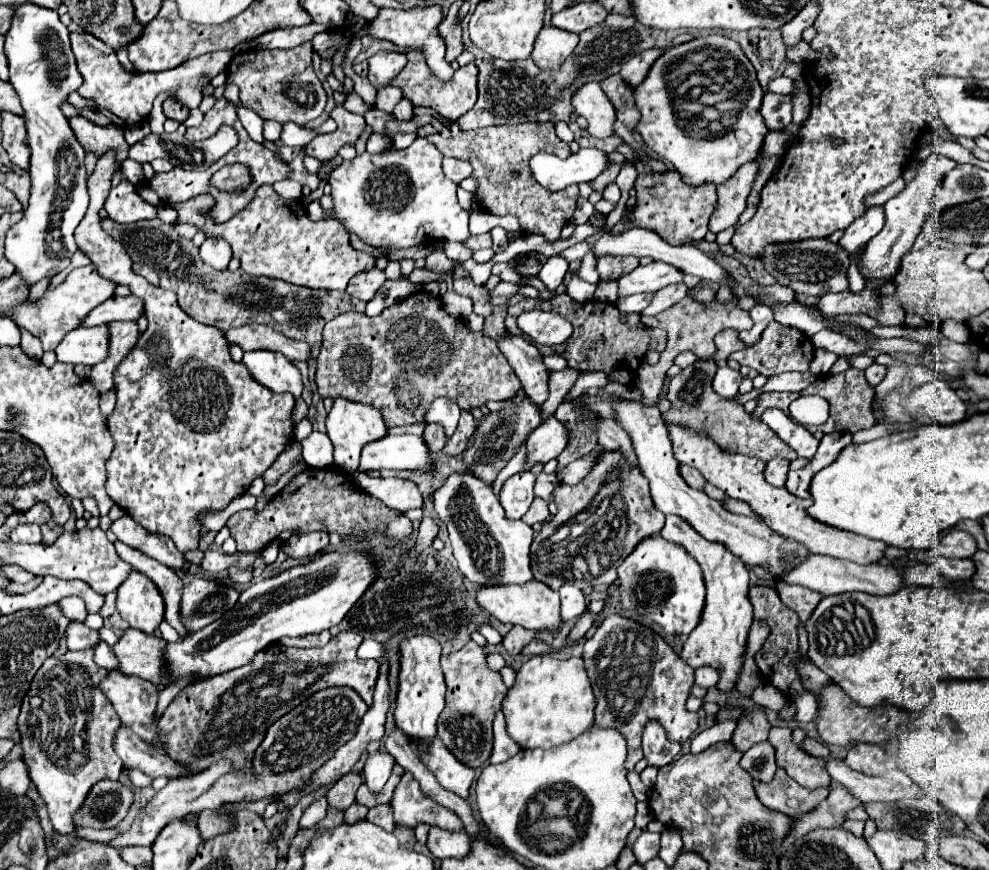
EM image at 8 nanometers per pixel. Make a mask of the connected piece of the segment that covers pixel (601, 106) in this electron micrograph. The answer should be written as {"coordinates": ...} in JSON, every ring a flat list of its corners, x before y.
{"coordinates":[[586,82,572,94,574,112,588,122,588,132,594,138,612,136,614,108,610,106,606,94,600,90,598,82]]}

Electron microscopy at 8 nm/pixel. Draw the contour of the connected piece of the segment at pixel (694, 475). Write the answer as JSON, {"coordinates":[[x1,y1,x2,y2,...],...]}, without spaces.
{"coordinates":[[680,466,680,476,686,480,686,484,690,488,696,488,696,490,702,490,704,484,706,484,702,474,696,468,692,468,692,466]]}

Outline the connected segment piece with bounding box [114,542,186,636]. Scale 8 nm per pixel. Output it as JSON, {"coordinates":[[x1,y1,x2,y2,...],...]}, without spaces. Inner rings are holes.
{"coordinates":[[114,542,114,546,116,546,116,554,120,558,124,558,124,562,132,564,134,570,144,574,146,578,150,578,158,586,158,590,160,590,160,594,164,598,164,606,166,606,166,616,164,618,168,620,168,624,172,628,178,630,180,636,184,636,186,630,180,626,180,620,178,620,180,594,182,594,182,588,184,588,184,580,178,576,178,572,174,572,172,568,152,560,144,552,140,552,136,548,130,548,130,546,122,544,122,542]]}

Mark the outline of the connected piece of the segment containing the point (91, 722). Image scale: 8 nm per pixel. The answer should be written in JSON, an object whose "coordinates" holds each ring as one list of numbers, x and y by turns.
{"coordinates":[[92,650,66,652,58,658,52,656,40,666,34,680,30,682,30,688,22,700,22,708,18,714,18,732,22,736,22,760,28,766,28,776,32,784,46,802,54,830,60,834,74,832,76,826,72,822,72,814,80,808,80,802,84,802,88,790,98,780,118,780,122,770,122,762,112,750,112,730,120,726,120,720,116,718,112,704,104,698,104,692,98,686,100,678,104,678,104,668,94,664]]}

